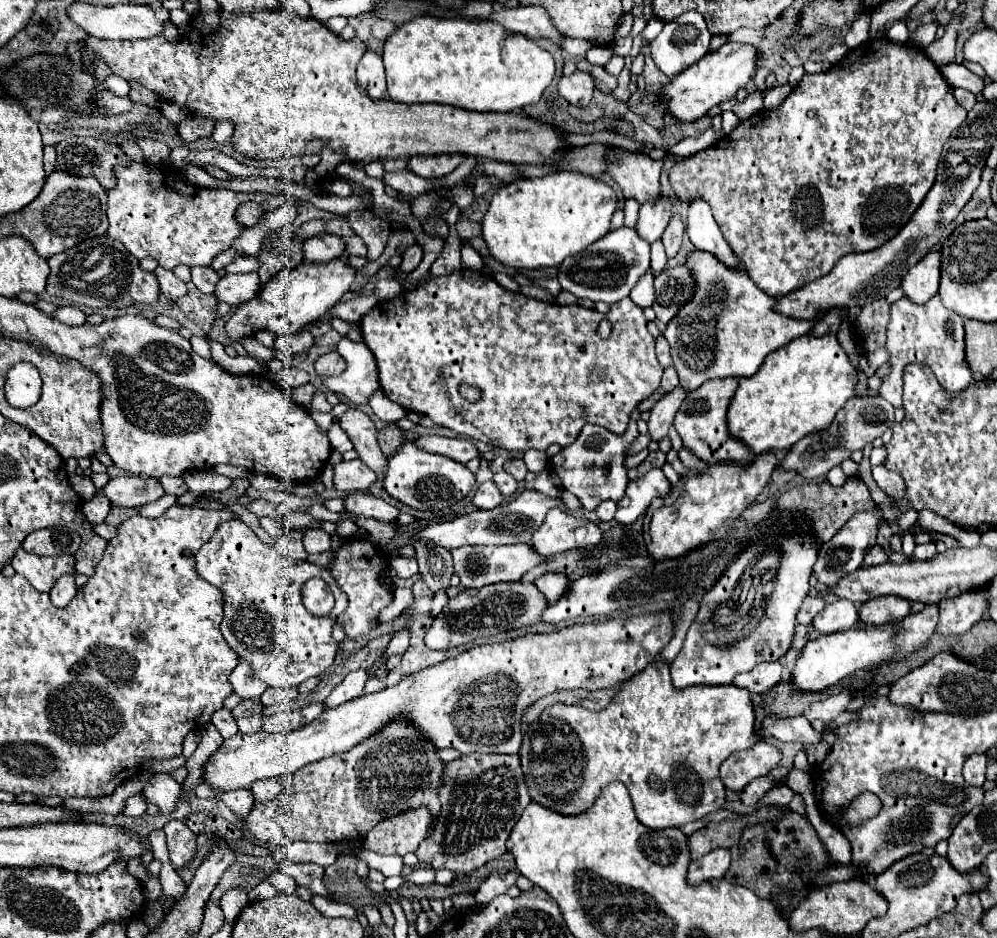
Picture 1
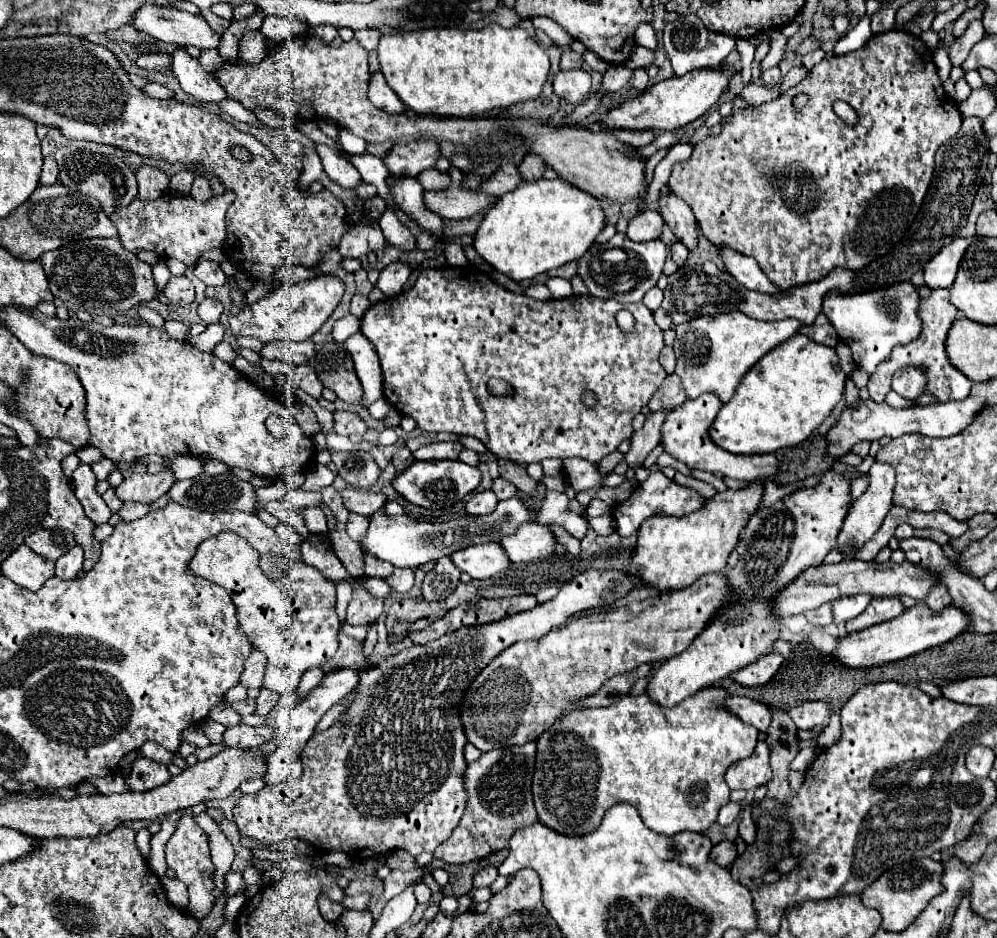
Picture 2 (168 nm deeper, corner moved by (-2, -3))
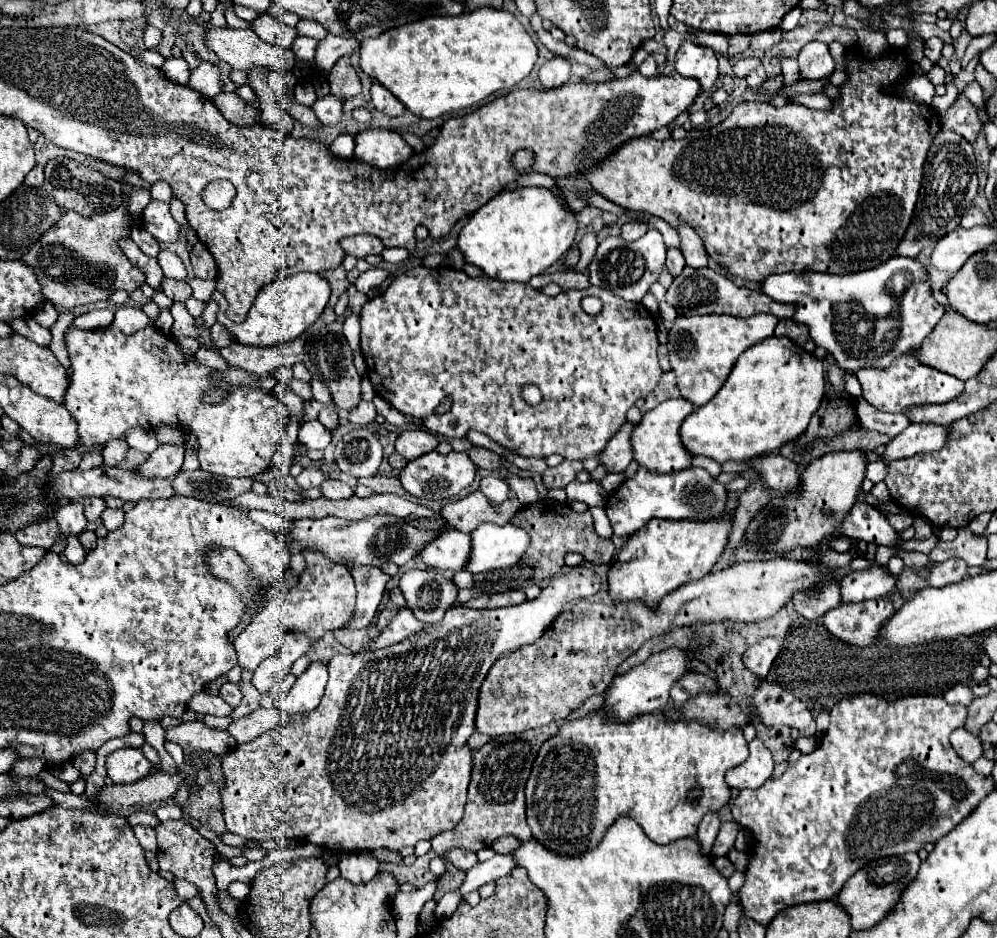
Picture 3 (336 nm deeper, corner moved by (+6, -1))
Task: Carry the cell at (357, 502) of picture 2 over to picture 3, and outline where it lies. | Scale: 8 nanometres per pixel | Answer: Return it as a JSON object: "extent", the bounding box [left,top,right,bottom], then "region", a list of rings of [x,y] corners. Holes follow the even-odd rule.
{"extent":[321,478,355,500],"region":[[[331,478],[321,484],[321,490],[323,490],[323,496],[329,500],[349,500],[355,494],[351,486],[347,486],[341,480],[331,480]]]}

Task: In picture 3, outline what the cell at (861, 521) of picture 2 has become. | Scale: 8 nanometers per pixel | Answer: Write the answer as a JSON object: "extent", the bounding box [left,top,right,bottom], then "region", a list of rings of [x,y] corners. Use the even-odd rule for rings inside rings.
{"extent":[881,424,949,466],"region":[[[911,424],[899,436],[895,436],[881,454],[881,462],[887,466],[895,460],[911,458],[921,452],[933,452],[945,444],[945,432],[949,428],[933,428],[929,424]]]}

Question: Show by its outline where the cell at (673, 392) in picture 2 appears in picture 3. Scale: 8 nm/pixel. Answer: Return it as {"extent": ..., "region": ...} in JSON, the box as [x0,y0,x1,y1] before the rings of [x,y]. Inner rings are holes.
{"extent":[645,372,679,410],"region":[[[663,372],[655,390],[649,392],[649,396],[645,398],[645,410],[653,410],[657,404],[661,404],[669,398],[677,398],[677,396],[679,396],[679,388],[677,388],[673,372]]]}

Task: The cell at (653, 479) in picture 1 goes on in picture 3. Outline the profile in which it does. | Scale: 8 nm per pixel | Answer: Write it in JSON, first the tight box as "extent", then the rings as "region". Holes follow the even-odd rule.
{"extent":[607,468,727,538],"region":[[[639,468],[637,474],[625,480],[615,492],[607,498],[607,516],[615,536],[629,538],[633,532],[643,528],[651,518],[669,518],[669,520],[713,520],[727,512],[727,492],[713,476],[701,468],[687,468],[673,474],[649,472]]]}

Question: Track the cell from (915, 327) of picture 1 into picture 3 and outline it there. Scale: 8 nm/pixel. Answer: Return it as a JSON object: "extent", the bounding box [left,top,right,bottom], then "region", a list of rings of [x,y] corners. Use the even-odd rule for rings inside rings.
{"extent":[857,352,963,412],"region":[[[905,352],[893,360],[891,366],[873,370],[873,368],[861,368],[857,370],[857,378],[863,388],[863,398],[875,406],[881,412],[903,412],[909,406],[921,406],[921,404],[943,404],[953,400],[961,394],[963,382],[955,376],[949,376],[933,366],[927,366],[919,362],[917,352]]]}

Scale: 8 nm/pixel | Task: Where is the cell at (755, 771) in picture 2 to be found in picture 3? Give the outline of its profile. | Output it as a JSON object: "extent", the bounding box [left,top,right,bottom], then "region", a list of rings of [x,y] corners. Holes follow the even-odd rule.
{"extent":[725,740,773,788],"region":[[[761,740],[749,742],[749,758],[725,772],[725,782],[731,788],[759,788],[773,772],[771,752],[761,744]]]}

